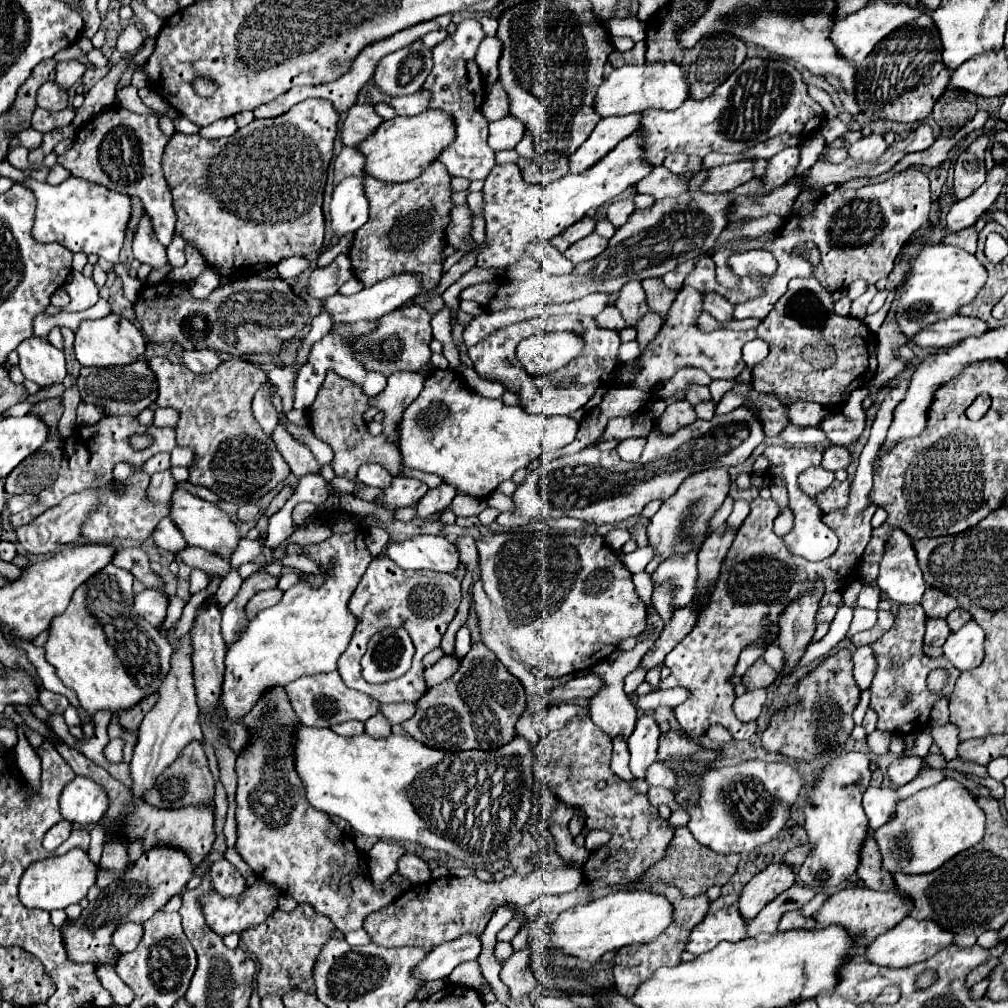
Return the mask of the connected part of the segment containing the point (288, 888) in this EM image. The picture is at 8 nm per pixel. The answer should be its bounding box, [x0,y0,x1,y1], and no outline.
[237,686,399,932]

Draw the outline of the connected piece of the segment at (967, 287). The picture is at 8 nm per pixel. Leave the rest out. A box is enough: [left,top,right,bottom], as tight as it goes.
[895,244,987,338]

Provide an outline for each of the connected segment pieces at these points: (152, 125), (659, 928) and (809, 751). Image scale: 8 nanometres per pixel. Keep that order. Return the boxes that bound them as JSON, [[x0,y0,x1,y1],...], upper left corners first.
[[57,106,177,246],[545,890,673,962],[761,648,859,762]]

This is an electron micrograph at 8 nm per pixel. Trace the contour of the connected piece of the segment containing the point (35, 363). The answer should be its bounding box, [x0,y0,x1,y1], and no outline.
[17,336,67,388]

